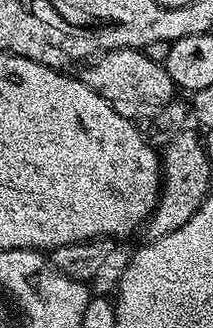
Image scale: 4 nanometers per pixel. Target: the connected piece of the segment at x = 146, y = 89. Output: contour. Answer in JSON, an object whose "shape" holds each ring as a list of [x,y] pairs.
{"shape":[[[111,49],[102,52],[96,60],[86,64],[84,69],[83,80],[87,87],[107,99],[109,106],[119,111],[119,115],[130,119],[153,117],[175,97],[175,86],[164,65],[147,59],[144,51],[139,49]]]}

